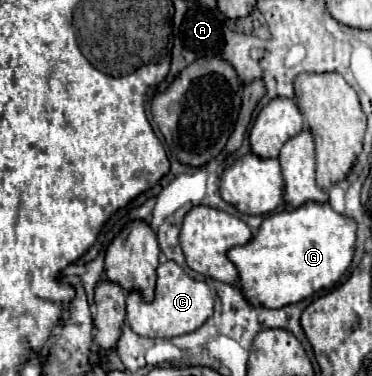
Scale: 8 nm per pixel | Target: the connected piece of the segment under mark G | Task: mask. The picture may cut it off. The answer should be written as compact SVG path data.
M304 203L298 209L268 215L260 225L258 235L252 237L246 245L232 247L228 251L228 257L240 273L240 289L244 291L248 301L252 305L280 309L284 305L298 303L320 289L334 287L352 265L354 251L356 251L356 221L352 217L336 213L330 207L330 203Z

